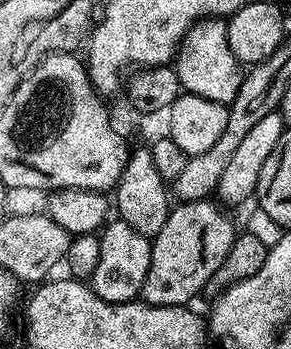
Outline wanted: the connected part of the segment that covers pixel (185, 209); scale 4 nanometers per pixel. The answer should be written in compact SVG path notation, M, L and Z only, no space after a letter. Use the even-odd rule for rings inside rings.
M207 200L178 202L171 209L164 228L160 228L150 244L148 276L144 276L141 301L149 306L185 306L205 291L212 272L224 264L224 256L228 256L228 248L232 248L236 237L233 224L217 208Z

